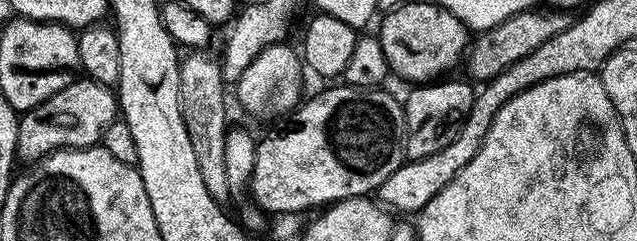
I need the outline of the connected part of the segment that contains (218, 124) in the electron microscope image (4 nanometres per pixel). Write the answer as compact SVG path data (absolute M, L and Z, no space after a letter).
M193 50L189 57L181 60L181 113L183 114L183 126L187 126L187 138L191 138L191 147L195 150L195 162L199 162L199 175L203 177L203 186L207 186L207 194L216 204L228 205L231 189L227 178L227 158L225 157L225 91L227 85L221 76L221 65L216 59L209 57L205 50Z

